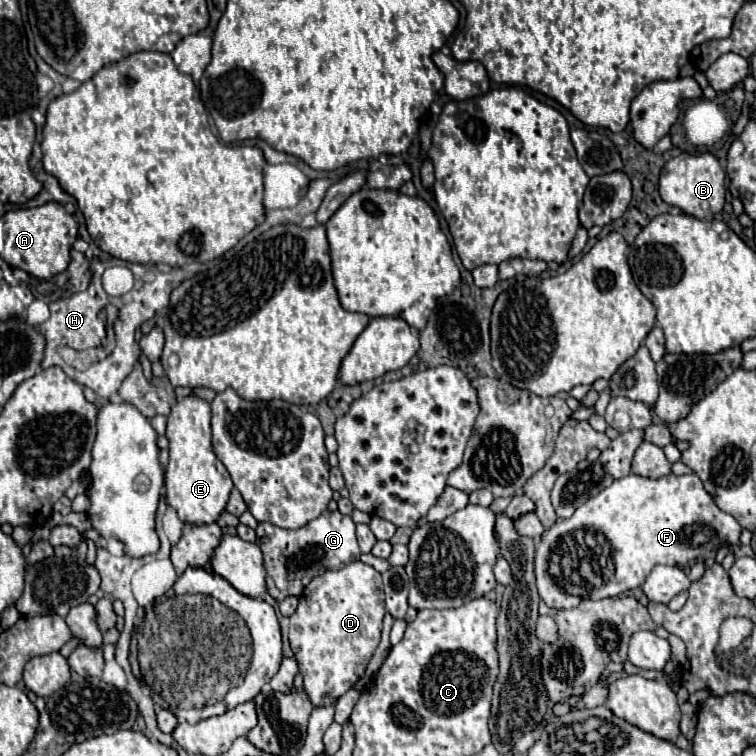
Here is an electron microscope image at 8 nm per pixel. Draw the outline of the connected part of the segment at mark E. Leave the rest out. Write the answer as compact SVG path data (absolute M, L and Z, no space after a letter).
M196 395L180 399L176 405L172 405L168 415L166 439L170 441L170 463L164 473L166 501L186 523L214 523L224 511L228 495L234 487L226 467L214 455L210 417L210 403Z

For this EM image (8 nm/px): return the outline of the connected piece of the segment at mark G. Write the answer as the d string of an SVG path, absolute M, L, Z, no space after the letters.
M322 511L320 517L312 519L310 523L306 523L300 529L282 529L270 523L258 523L256 527L256 545L262 549L264 553L264 569L266 569L266 587L268 593L280 603L286 597L300 597L304 591L304 585L308 585L314 577L322 575L324 571L330 569L340 569L352 561L360 559L360 547L358 547L358 539L356 539L356 525L352 521L350 515L342 515L340 511Z

